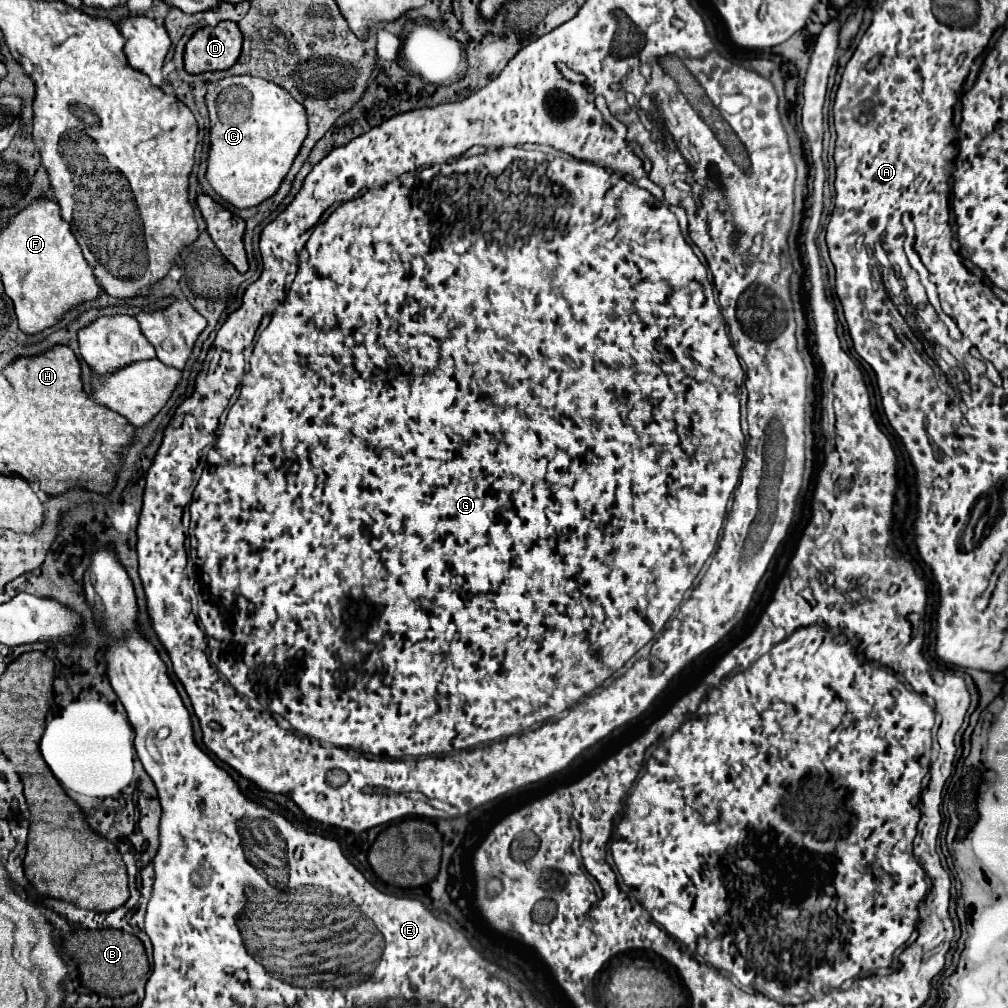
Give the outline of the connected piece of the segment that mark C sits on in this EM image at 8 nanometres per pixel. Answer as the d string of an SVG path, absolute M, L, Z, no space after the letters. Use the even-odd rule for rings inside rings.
M230 76L220 82L216 92L206 96L206 106L210 114L210 156L206 178L214 192L234 208L252 208L274 196L308 134L306 112L302 104L298 104L290 92L276 86L274 82L252 76Z

